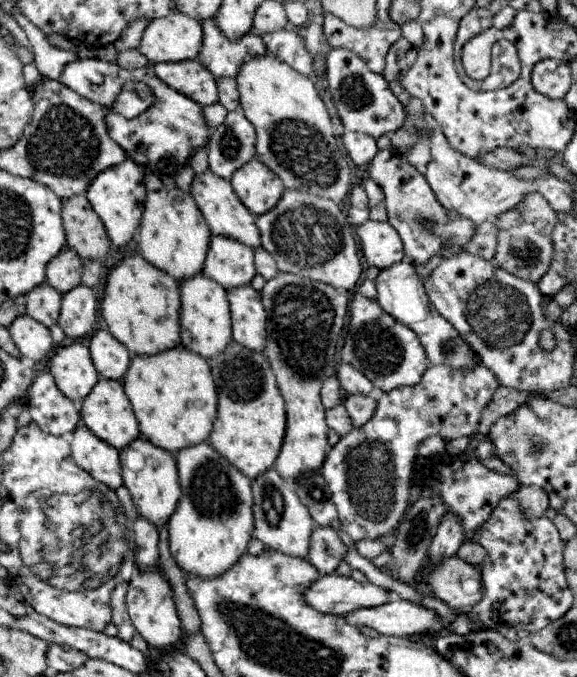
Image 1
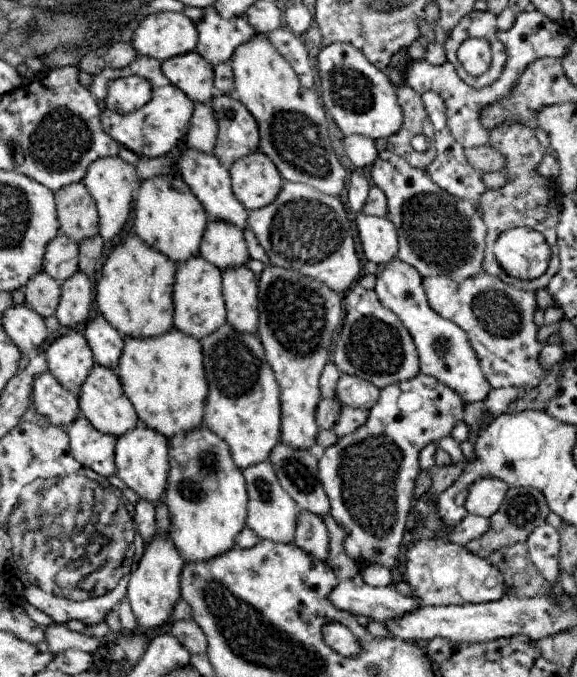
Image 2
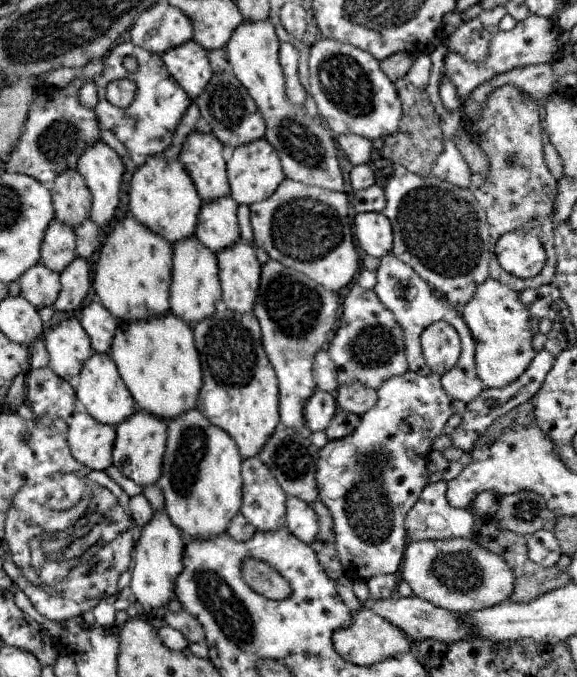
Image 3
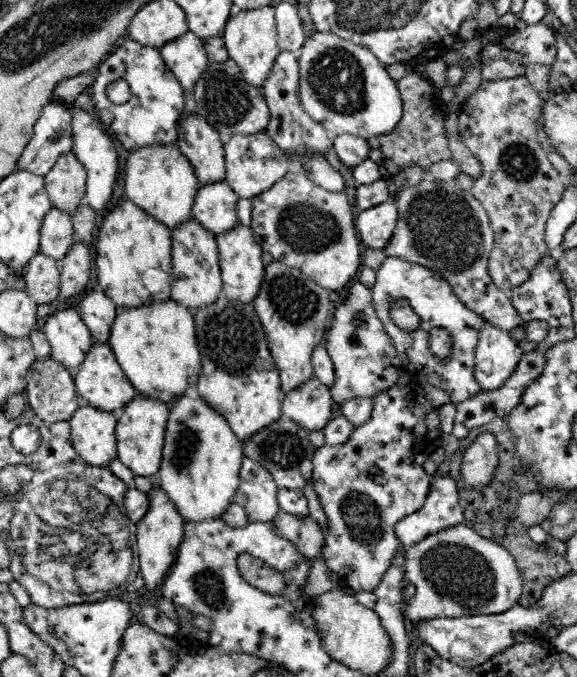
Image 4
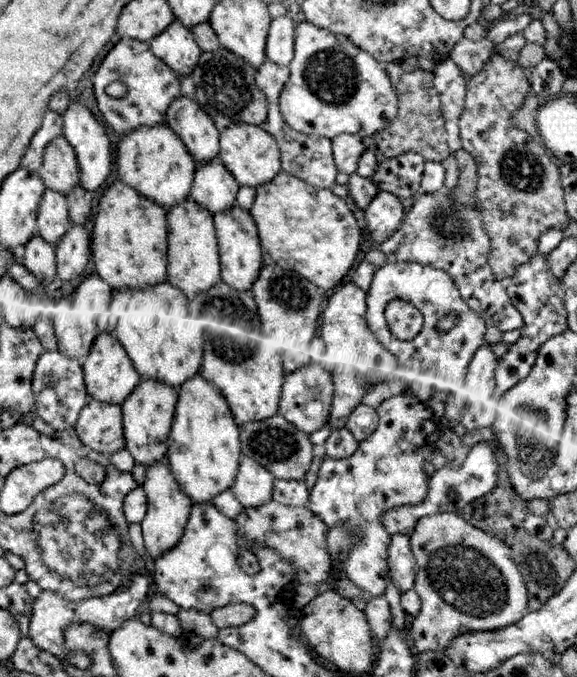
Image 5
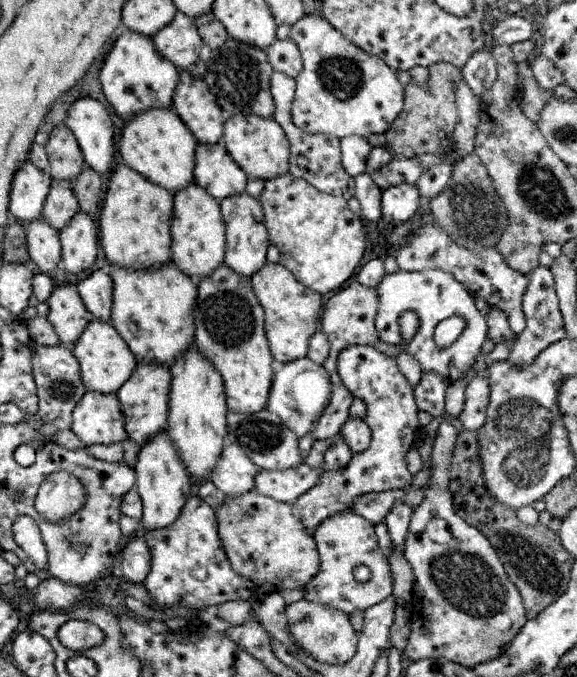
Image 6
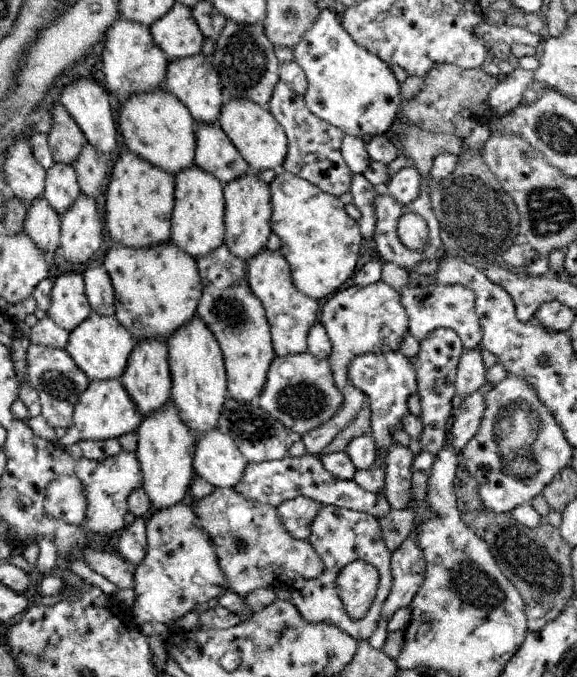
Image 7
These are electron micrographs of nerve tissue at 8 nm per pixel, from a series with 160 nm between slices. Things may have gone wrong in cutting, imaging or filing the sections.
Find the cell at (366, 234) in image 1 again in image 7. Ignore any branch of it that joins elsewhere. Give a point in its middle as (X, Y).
(406, 186)

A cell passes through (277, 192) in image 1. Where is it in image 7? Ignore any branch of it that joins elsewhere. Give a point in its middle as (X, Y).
(256, 132)

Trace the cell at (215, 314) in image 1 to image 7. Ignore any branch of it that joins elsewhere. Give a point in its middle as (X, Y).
(198, 218)

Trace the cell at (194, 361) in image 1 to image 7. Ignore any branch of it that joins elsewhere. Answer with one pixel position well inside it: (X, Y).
(158, 288)

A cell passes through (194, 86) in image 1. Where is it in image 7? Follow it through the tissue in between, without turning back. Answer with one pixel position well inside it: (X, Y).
(180, 36)

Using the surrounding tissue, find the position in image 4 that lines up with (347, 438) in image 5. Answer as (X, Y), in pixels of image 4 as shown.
(342, 437)

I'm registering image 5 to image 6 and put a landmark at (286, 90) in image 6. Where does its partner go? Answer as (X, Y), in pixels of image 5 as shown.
(281, 89)

